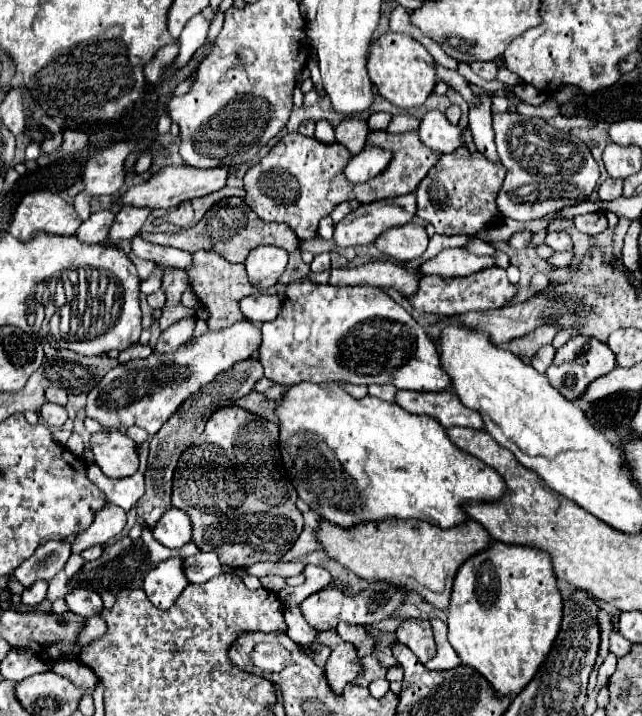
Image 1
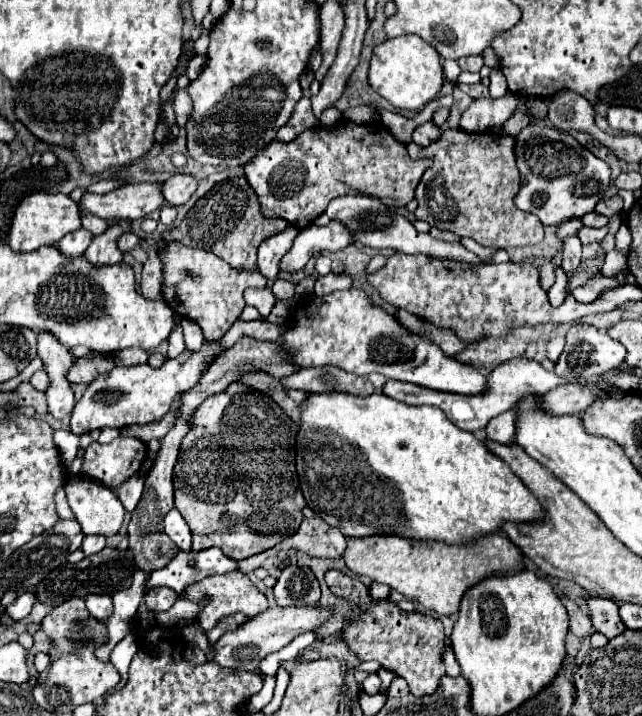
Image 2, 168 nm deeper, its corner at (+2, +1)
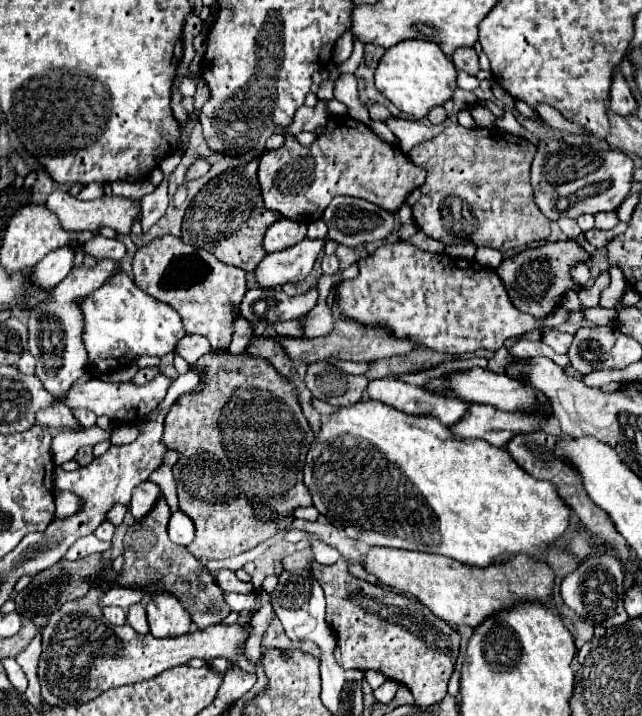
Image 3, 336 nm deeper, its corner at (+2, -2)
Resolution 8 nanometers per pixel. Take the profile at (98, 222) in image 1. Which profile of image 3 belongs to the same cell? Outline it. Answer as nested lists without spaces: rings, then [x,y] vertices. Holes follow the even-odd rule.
[[[60,247],[58,251],[52,251],[38,263],[38,267],[32,269],[32,281],[44,289],[56,287],[72,269],[74,265],[74,247]]]

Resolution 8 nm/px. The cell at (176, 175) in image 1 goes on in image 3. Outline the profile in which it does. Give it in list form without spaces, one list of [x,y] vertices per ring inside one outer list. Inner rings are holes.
[[[54,191],[48,201],[46,207],[50,207],[52,213],[58,215],[62,227],[66,227],[66,231],[100,231],[104,227],[114,229],[118,235],[128,235],[134,221],[142,219],[142,209],[140,209],[140,201],[134,199],[126,199],[126,197],[108,197],[102,195],[98,199],[92,201],[80,201],[76,197],[72,197],[70,193],[62,193],[62,191]]]

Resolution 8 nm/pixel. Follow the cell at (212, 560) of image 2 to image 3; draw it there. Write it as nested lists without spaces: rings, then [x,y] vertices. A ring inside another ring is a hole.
[[[114,587],[110,591],[106,591],[104,599],[100,601],[100,607],[106,605],[118,605],[122,609],[128,609],[134,603],[140,603],[144,599],[148,599],[150,595],[142,595],[142,591],[130,591],[130,587]]]

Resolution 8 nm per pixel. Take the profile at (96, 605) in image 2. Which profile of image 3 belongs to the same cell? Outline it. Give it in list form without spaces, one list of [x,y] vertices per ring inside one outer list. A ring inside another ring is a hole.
[[[102,607],[102,615],[112,623],[112,625],[122,625],[126,619],[126,613],[120,607]]]

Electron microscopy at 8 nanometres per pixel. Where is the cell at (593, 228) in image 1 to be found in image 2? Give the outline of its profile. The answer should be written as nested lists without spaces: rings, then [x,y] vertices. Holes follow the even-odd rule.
[[[590,212],[590,214],[582,216],[582,222],[584,222],[586,226],[592,226],[592,228],[602,228],[602,226],[608,224],[608,216],[598,214],[598,212]]]

